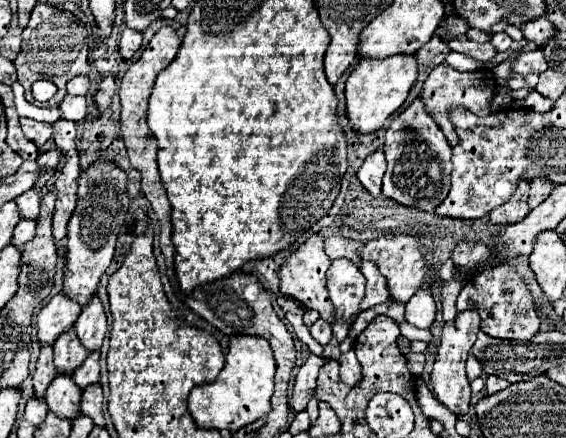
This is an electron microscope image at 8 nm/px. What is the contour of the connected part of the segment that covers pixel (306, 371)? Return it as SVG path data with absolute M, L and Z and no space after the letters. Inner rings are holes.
M309 355L307 363L299 369L299 373L295 377L295 385L293 385L293 397L289 401L289 405L291 405L291 409L295 413L303 411L307 407L309 399L313 397L315 383L317 383L317 375L319 375L321 365L323 365L323 357Z

